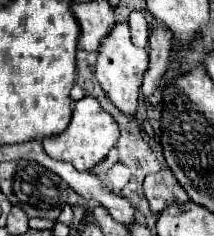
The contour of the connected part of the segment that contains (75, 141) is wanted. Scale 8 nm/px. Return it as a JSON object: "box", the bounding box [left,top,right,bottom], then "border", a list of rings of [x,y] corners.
{"box":[42,96,120,172],"border":[[[84,96],[82,100],[76,102],[68,128],[56,136],[44,138],[42,146],[50,158],[70,162],[80,172],[90,172],[100,160],[108,156],[108,152],[118,142],[118,136],[120,136],[120,130],[118,130],[116,120],[98,104],[96,98]]]}

